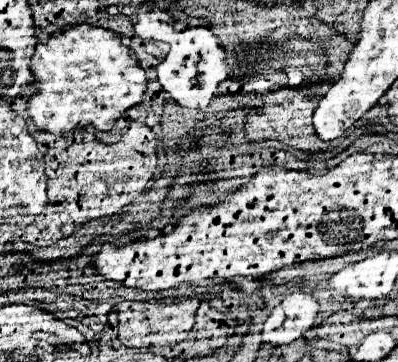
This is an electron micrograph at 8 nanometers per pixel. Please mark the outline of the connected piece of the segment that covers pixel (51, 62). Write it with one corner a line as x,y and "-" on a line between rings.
90,24
70,26
60,36
50,36
48,44
38,44
30,70
38,80
38,94
28,100
28,114
40,130
50,134
66,134
86,126
110,132
128,108
142,102
148,82
146,72
132,60
122,38
112,30

